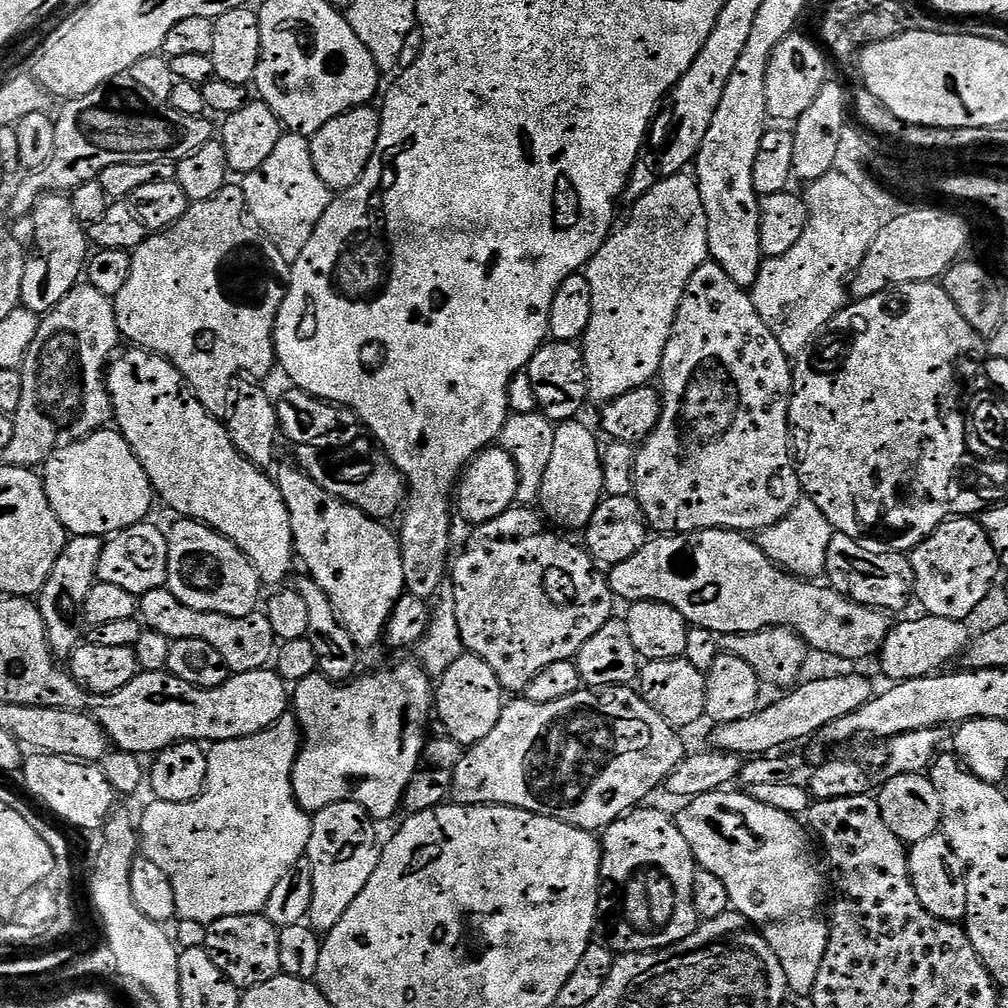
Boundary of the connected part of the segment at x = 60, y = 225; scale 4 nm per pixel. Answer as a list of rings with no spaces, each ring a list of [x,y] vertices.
[[[67,195],[41,196],[30,214],[34,218],[36,247],[28,256],[20,303],[31,312],[47,314],[81,283],[90,259],[90,236],[85,225],[78,222],[78,214],[74,214],[74,206]]]

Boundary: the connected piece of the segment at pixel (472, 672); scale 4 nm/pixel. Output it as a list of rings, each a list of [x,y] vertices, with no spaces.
[[[471,654],[460,656],[452,663],[444,675],[439,677],[434,692],[434,712],[438,724],[440,720],[446,736],[463,746],[482,742],[482,738],[486,738],[486,734],[498,726],[505,703],[506,693],[494,670],[490,670],[482,658]]]

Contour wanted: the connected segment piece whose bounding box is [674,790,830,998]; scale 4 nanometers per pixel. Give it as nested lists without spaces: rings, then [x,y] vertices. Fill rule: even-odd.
[[[725,790],[723,792],[702,794],[698,798],[687,801],[687,803],[681,807],[684,809],[682,809],[678,814],[675,813],[675,822],[682,830],[686,842],[692,848],[692,856],[695,858],[697,865],[699,865],[703,871],[709,872],[710,874],[718,874],[718,878],[722,878],[722,884],[726,886],[726,892],[730,894],[731,907],[735,909],[739,915],[743,916],[749,925],[755,926],[760,935],[764,937],[764,941],[774,950],[774,954],[778,958],[778,962],[786,974],[789,993],[791,993],[793,997],[811,997],[812,991],[814,990],[814,982],[818,978],[820,967],[826,958],[826,946],[828,945],[828,930],[830,924],[826,919],[826,900],[824,904],[824,880],[826,884],[825,873],[824,876],[820,873],[820,868],[816,865],[815,854],[808,852],[809,833],[806,831],[806,828],[806,833],[804,833],[804,828],[800,825],[801,821],[797,819],[797,817],[786,814],[782,810],[774,810],[774,806],[766,806],[766,802],[758,802],[753,796],[749,796],[747,791],[732,791],[736,790]]]

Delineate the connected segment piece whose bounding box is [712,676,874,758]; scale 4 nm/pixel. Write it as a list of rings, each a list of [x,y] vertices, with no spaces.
[[[824,676],[821,680],[806,680],[793,687],[787,694],[781,695],[784,696],[781,700],[776,700],[773,704],[765,703],[757,708],[754,714],[738,718],[738,722],[715,725],[716,733],[713,734],[712,740],[716,744],[713,745],[721,752],[733,752],[745,758],[764,758],[784,750],[787,744],[796,744],[807,736],[815,737],[823,728],[830,726],[830,722],[846,718],[846,714],[854,714],[859,708],[866,706],[866,702],[870,702],[874,695],[871,682],[864,676]]]

